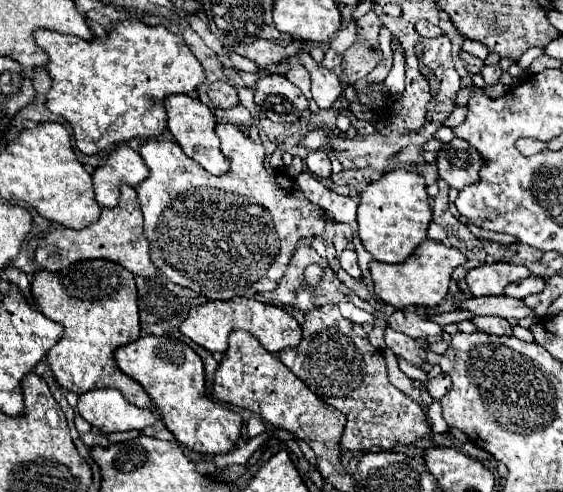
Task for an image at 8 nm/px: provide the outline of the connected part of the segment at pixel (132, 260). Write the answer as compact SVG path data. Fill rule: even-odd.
M128 185L120 187L120 203L114 209L102 209L98 223L92 223L80 231L74 229L54 229L50 231L40 245L36 247L34 261L46 271L62 271L72 263L86 259L108 259L126 267L130 273L140 277L152 277L156 273L154 263L150 261L148 241L142 237L142 211L136 199L136 191Z

